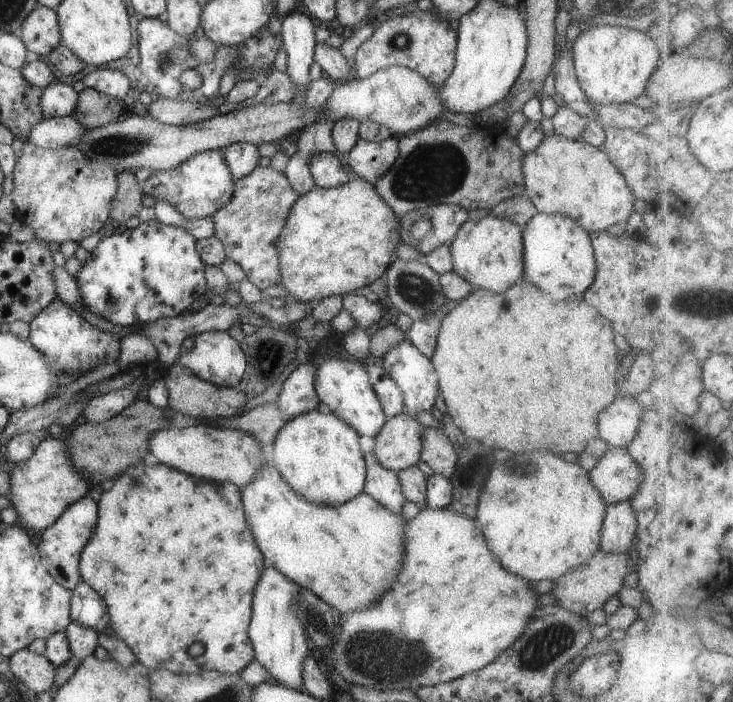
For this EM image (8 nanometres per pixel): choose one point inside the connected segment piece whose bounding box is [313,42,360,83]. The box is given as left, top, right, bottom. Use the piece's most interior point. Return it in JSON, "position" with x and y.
{"position":[334,65]}

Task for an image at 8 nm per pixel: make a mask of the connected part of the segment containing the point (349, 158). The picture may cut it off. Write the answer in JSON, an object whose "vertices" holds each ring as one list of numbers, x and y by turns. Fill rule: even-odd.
{"vertices":[[393,136,382,143,359,139,354,148,346,154,344,162,352,168,357,177,374,185,398,158,397,140,398,138]]}

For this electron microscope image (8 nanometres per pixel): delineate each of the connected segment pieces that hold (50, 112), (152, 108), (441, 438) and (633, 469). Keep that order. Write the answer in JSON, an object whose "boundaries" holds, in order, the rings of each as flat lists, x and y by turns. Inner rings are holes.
{"boundaries":[[[56,80,43,89,40,96,40,109,44,117,64,117,74,115,78,105,78,94,73,86]],[[163,97,154,98,147,109,151,118,172,126,197,124,218,115,218,108,214,104,190,103]],[[422,428,422,452,420,460,426,463,436,474,447,477,454,474,458,454,440,428]],[[610,447,588,471,594,488,606,504,630,501,642,484,642,470,625,449]]]}

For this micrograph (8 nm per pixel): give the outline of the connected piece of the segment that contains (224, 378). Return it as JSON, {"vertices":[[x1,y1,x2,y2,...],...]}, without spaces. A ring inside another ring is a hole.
{"vertices":[[212,330,197,335,197,341,191,350,184,350,178,354,176,362,182,368,188,368,194,376,218,387,235,387,242,380,247,370,246,356,241,350,241,344,234,340,227,331]]}

